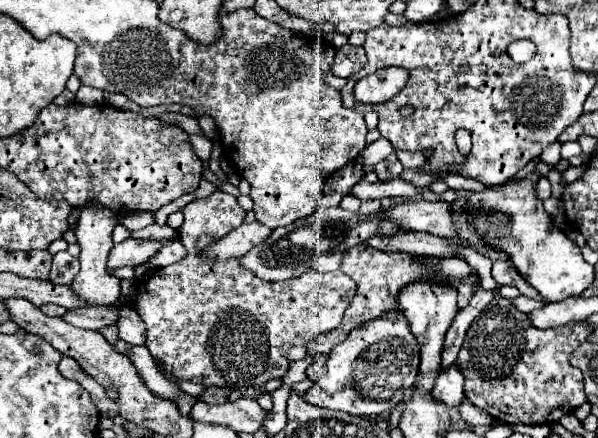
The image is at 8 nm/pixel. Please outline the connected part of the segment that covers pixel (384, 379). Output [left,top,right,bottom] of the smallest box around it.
[304,311,420,417]

